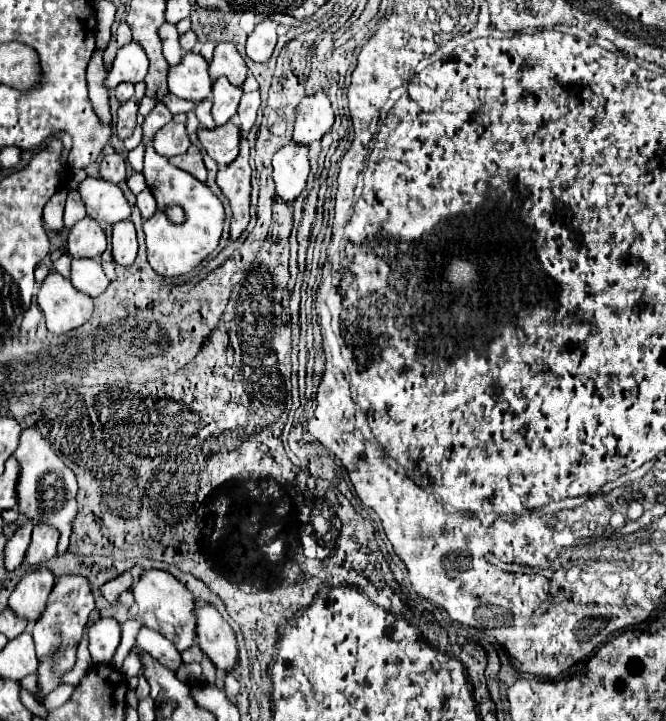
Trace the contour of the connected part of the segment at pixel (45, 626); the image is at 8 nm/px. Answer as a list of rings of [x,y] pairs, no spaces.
[[[63,575],[57,579],[47,607],[41,613],[39,621],[33,625],[33,639],[35,639],[35,649],[37,649],[37,657],[39,657],[39,697],[37,701],[43,703],[43,697],[53,691],[57,685],[61,685],[61,675],[67,673],[69,669],[73,669],[75,665],[75,653],[77,653],[77,645],[83,637],[83,629],[87,625],[89,613],[95,609],[95,599],[91,593],[91,587],[87,583],[85,577],[81,575]]]

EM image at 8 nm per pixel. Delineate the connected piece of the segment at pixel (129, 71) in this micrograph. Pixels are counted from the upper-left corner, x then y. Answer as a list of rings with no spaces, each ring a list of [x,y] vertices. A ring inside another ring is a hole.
[[[131,41],[129,45],[117,51],[117,57],[113,61],[113,67],[109,69],[109,77],[105,85],[109,90],[115,89],[119,83],[135,85],[145,79],[147,67],[149,67],[149,61],[145,57],[145,51],[135,41]]]

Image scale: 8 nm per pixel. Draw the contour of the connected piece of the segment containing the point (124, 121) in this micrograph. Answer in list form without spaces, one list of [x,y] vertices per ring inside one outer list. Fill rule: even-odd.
[[[129,99],[127,103],[123,103],[119,107],[119,117],[117,117],[117,135],[121,139],[127,139],[133,135],[133,129],[135,129],[135,119],[137,119],[137,109],[139,109],[139,103],[135,99]]]

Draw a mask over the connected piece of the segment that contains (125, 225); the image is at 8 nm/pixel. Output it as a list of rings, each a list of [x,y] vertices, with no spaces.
[[[119,221],[113,225],[113,261],[129,267],[137,257],[137,235],[131,221]]]

